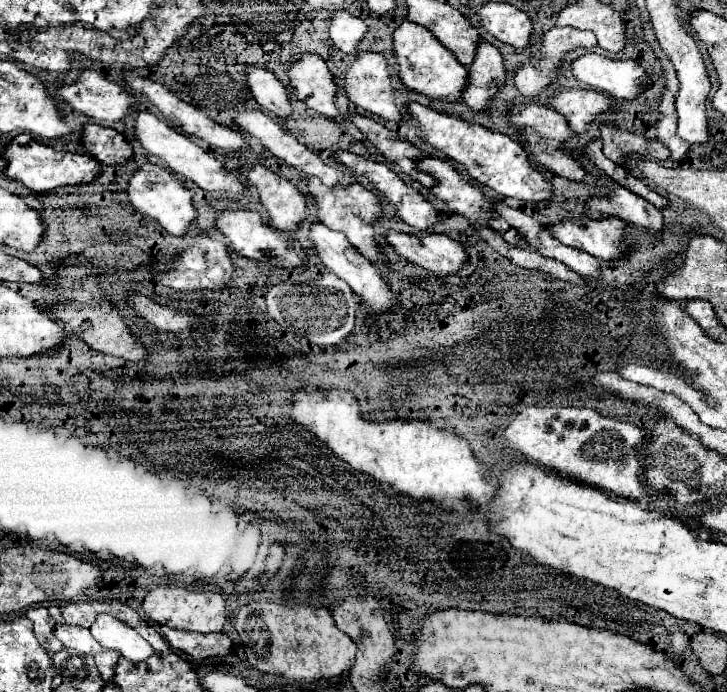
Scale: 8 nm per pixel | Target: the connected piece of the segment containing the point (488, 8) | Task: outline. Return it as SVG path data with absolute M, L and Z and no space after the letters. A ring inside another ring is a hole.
M489 2L479 8L477 16L481 26L503 44L509 44L513 48L531 46L533 24L529 16L519 8L503 2Z

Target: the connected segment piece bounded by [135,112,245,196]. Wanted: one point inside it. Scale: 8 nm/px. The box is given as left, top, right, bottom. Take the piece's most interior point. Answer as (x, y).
(182, 155)

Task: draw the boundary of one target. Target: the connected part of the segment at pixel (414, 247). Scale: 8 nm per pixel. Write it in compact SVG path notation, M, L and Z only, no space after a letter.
M393 232L389 242L407 262L421 266L439 278L457 274L469 258L465 248L445 234L409 236Z

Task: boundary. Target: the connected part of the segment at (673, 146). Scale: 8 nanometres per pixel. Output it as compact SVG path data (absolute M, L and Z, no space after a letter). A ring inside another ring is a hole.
M655 42L655 44L651 44L651 46L653 46L657 58L663 60L661 66L663 66L665 78L667 78L667 92L665 92L665 96L663 96L663 100L661 100L661 108L659 108L659 114L661 114L661 116L659 116L657 124L655 124L655 126L657 126L657 138L671 150L671 158L673 158L673 160L681 160L681 158L687 154L687 150L691 148L691 144L685 142L685 140L681 140L681 138L677 136L675 98L677 98L677 90L679 90L679 80L677 80L677 74L675 74L673 64L669 62L669 58L663 56L659 44Z

